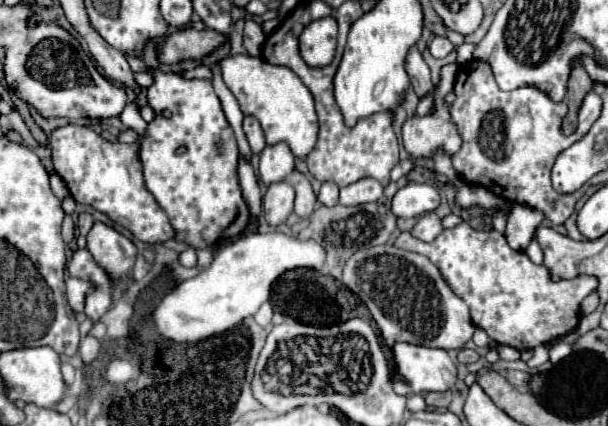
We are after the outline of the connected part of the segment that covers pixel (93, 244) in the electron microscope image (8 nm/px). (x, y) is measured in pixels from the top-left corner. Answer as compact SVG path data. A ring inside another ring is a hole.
M96 221L90 233L86 235L86 239L88 239L88 251L94 255L98 265L102 265L106 273L110 273L114 281L130 273L138 251L136 251L136 245L128 237Z

